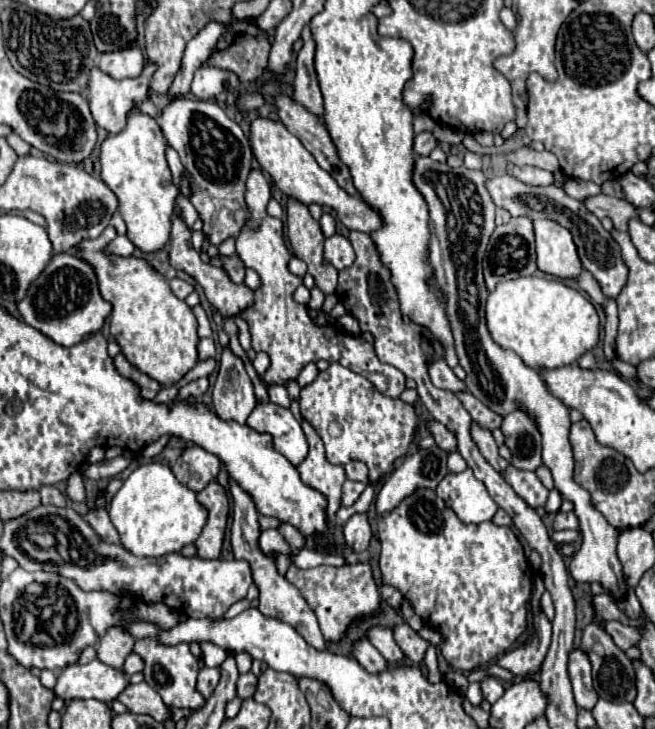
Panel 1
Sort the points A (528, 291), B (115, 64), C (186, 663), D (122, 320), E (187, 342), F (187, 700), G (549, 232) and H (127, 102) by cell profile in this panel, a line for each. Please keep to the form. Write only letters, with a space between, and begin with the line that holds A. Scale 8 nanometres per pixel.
A
B
C F
D E
G
H

